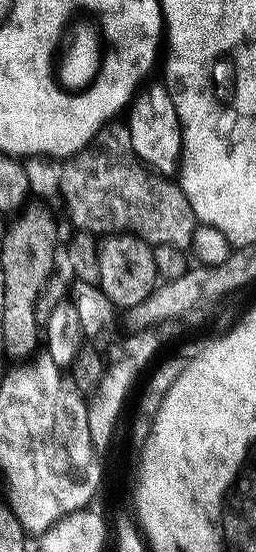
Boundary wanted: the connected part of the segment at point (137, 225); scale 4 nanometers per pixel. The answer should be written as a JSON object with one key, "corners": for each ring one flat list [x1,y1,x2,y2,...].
{"corners":[[115,121,102,127,92,146,71,156,59,171,59,191,67,206,72,228,96,237,116,233,135,235,149,244,190,248,197,220,182,186,168,178,149,173,137,157,131,128]]}

